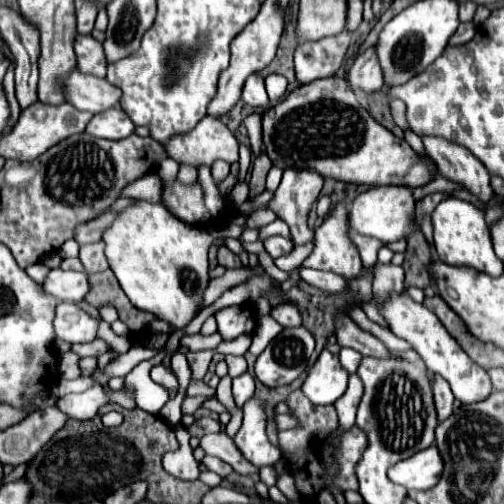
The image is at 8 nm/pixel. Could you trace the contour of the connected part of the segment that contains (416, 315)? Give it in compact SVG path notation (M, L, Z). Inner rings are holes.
M393 294L389 302L381 306L381 314L389 322L391 332L407 340L417 350L425 366L433 374L439 374L449 382L457 400L461 400L463 404L475 404L475 402L483 402L485 398L489 398L489 394L493 392L489 374L483 368L479 368L479 364L475 364L463 352L463 348L455 342L455 338L451 338L451 334L447 334L445 326L439 322L439 318L431 310L427 310L423 304L413 302L407 294Z

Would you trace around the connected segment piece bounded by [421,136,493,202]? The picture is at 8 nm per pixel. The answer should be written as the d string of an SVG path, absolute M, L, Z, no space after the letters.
M421 136L421 140L425 144L429 158L433 158L439 174L453 182L461 182L469 192L477 194L483 202L493 198L487 168L467 148L437 136Z

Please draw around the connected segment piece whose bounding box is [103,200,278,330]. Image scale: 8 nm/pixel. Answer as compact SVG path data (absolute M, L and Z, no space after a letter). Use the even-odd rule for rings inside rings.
M141 200L139 204L123 210L105 230L105 254L123 292L135 308L155 314L155 318L169 322L175 330L183 330L203 306L203 292L209 284L207 252L213 240L226 237L238 239L245 229L261 228L277 218L271 209L266 208L249 215L245 226L228 223L197 228L181 222L161 204Z

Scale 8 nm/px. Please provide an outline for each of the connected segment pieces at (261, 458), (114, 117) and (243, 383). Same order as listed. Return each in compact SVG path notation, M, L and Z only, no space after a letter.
M251 398L243 406L243 412L243 426L233 438L235 446L255 468L273 466L281 458L281 452L269 442L265 434L265 412L261 402L257 398Z
M111 108L107 112L95 114L91 122L87 124L87 134L97 136L97 138L107 138L107 140L121 140L131 136L135 130L135 124L127 114L123 114L121 108Z
M245 372L233 380L233 398L235 398L237 406L243 406L253 396L253 392L255 392L255 380L249 372Z

